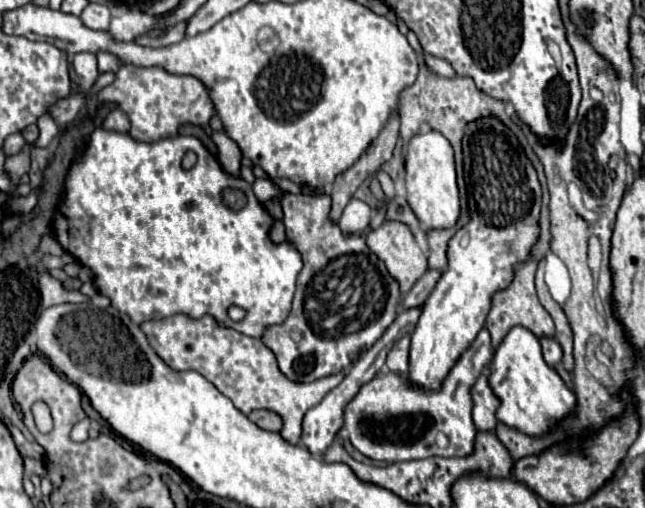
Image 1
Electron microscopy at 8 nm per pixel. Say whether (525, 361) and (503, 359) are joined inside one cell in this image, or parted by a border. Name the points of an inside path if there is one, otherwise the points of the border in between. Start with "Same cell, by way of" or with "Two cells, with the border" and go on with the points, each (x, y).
Same cell, by way of (513, 351)

